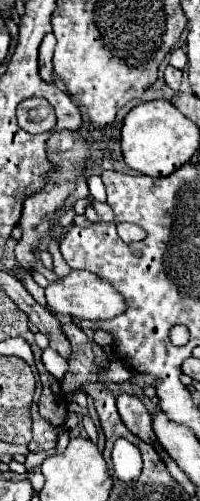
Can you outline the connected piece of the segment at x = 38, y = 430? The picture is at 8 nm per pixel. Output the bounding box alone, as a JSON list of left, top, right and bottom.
[29,384,66,451]

